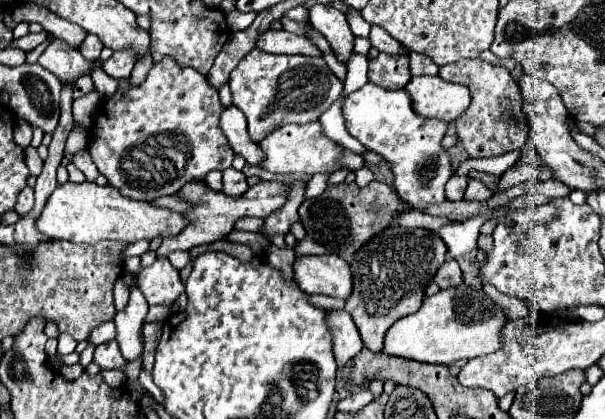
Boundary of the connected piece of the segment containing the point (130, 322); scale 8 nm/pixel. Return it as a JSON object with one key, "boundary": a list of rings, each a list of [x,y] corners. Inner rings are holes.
{"boundary":[[[131,273],[125,275],[125,285],[129,287],[129,303],[123,311],[119,311],[115,315],[115,325],[117,325],[117,343],[121,347],[121,355],[125,361],[133,361],[141,355],[143,351],[143,341],[139,337],[139,329],[141,323],[147,315],[147,301],[143,297],[143,293],[139,291],[139,287],[131,285]]]}

